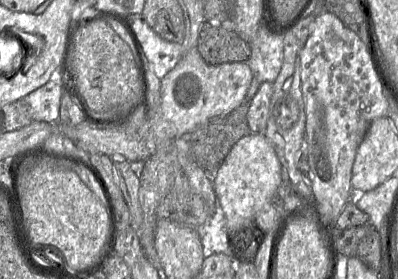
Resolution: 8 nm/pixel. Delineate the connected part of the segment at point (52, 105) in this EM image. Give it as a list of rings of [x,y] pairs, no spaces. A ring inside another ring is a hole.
[[[50,79],[45,85],[28,94],[25,98],[30,107],[32,121],[56,123],[63,89],[57,79]]]

